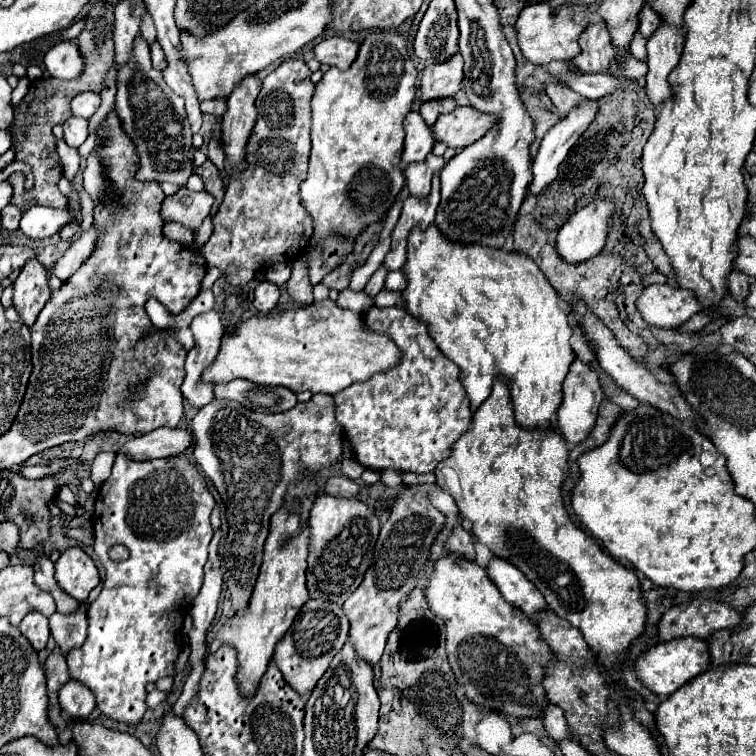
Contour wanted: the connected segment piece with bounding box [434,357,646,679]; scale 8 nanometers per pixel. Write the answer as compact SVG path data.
M576 357L564 379L564 397L556 411L558 429L524 429L516 423L512 415L514 411L510 409L508 385L502 377L498 377L490 397L474 411L470 429L454 441L450 455L444 461L440 461L434 473L436 483L454 497L462 519L468 519L472 523L472 533L478 537L478 541L490 547L490 551L496 557L516 565L540 589L548 603L548 609L552 609L558 617L566 619L570 625L582 631L586 643L596 653L598 665L610 679L610 667L614 663L620 663L620 655L626 651L630 641L644 631L646 607L644 603L640 603L640 587L636 575L624 565L620 565L616 559L606 555L594 541L594 537L586 535L570 521L560 495L560 485L566 477L568 467L568 445L572 449L572 445L582 441L592 431L600 401L602 389L598 373L592 369L590 363L584 363Z

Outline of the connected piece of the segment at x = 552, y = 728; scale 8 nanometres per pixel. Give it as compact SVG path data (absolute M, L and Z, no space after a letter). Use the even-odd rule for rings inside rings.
M552 705L552 709L548 709L548 713L544 713L544 727L550 733L550 737L558 743L572 737L570 727L568 727L566 717L564 717L564 711L556 705Z

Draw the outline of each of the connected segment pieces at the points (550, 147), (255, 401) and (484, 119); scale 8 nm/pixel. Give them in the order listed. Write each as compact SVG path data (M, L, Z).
M588 101L588 105L572 109L572 113L568 113L564 121L560 121L556 127L550 129L548 135L544 135L538 155L532 161L534 179L528 185L528 195L538 195L548 183L556 179L560 163L568 155L570 147L584 133L584 129L592 123L594 115L596 115L596 101Z
M234 379L228 385L214 387L214 393L218 399L240 401L244 407L262 413L284 413L298 403L296 393L286 387L266 387L244 379Z
M456 107L452 113L436 119L432 133L436 141L442 141L452 149L464 149L478 141L492 125L494 117L488 117L472 107Z

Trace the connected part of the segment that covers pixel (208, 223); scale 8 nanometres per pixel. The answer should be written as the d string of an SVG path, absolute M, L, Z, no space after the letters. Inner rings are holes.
M208 216L202 223L202 225L195 231L194 243L198 247L202 247L213 233L213 225L211 217Z

